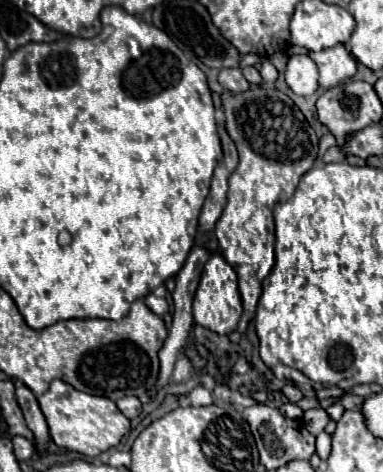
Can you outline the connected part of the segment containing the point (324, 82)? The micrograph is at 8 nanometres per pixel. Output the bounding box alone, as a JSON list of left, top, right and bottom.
[309,45,357,89]

